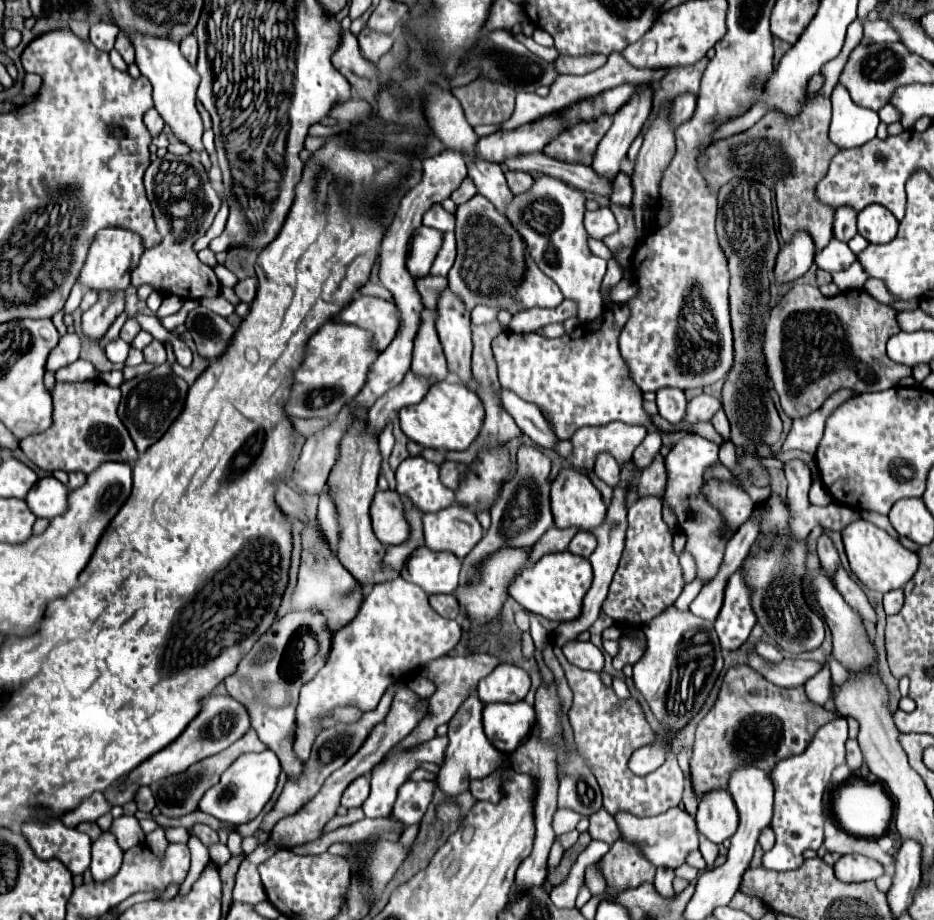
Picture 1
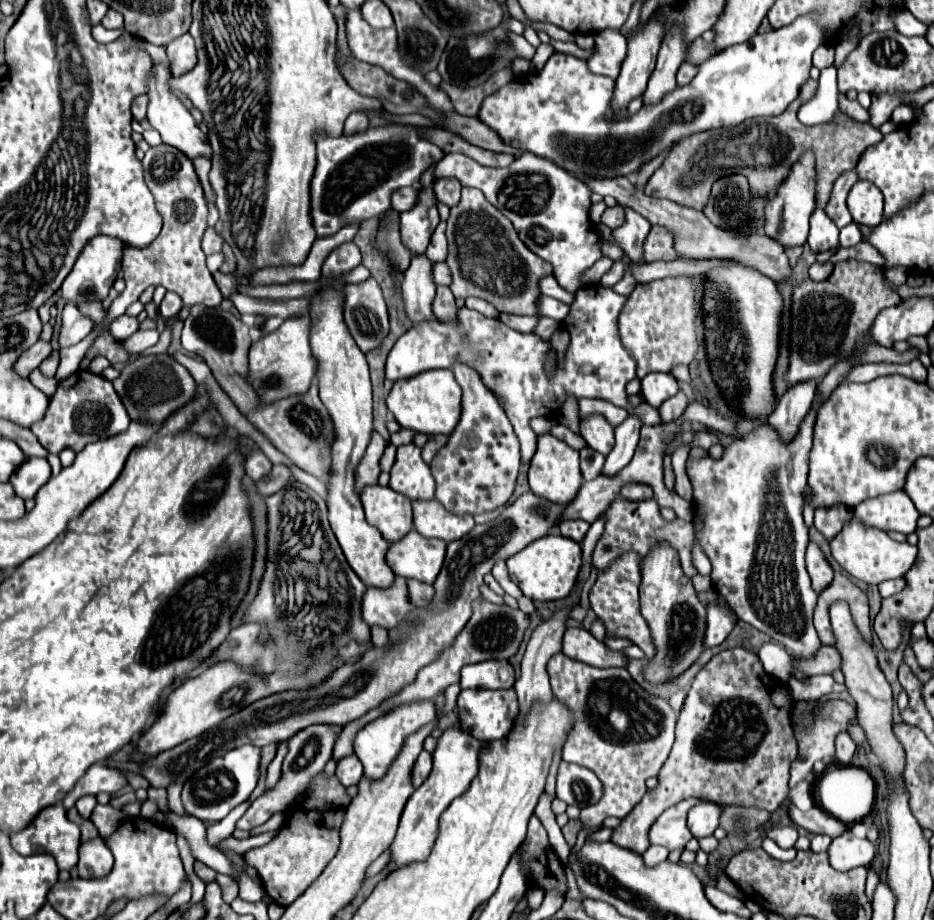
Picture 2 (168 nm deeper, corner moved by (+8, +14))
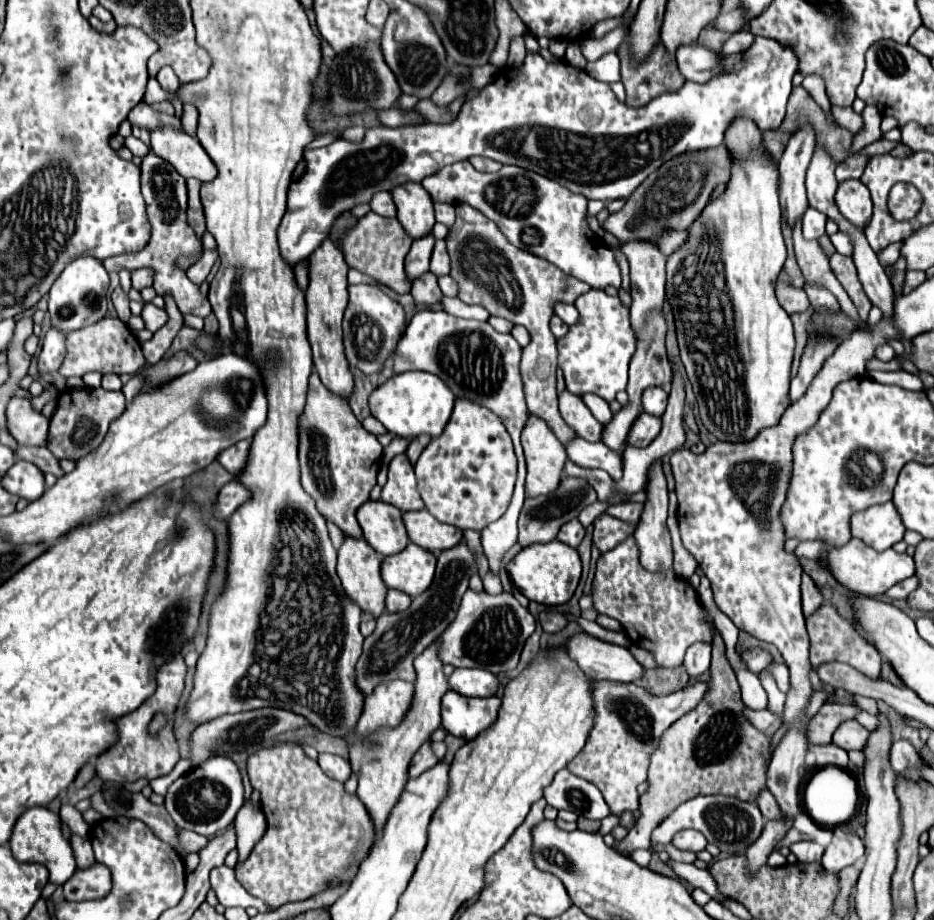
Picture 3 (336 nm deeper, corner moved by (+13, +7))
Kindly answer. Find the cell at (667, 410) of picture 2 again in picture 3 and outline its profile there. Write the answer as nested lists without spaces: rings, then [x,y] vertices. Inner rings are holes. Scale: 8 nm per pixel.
[[[643,413],[643,415],[639,415],[639,423],[635,423],[635,427],[631,427],[631,439],[627,439],[627,443],[639,443],[641,447],[645,447],[659,435],[661,427],[663,427],[661,417]]]

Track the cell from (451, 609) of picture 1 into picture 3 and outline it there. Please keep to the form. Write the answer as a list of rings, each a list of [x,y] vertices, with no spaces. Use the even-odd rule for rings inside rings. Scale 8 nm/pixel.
[[[389,589],[385,603],[387,603],[387,611],[389,611],[389,613],[399,613],[399,611],[405,611],[405,609],[411,605],[411,597],[405,595],[403,591]]]

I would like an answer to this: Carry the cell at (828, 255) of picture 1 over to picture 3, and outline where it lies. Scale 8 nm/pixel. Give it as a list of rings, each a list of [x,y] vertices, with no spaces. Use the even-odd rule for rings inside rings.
[[[809,207],[807,213],[803,215],[803,221],[801,221],[803,223],[803,237],[809,241],[823,237],[825,235],[825,221],[827,221],[827,217],[823,213]]]

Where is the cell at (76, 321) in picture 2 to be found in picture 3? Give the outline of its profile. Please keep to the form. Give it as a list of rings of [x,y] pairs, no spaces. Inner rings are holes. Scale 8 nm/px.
[[[49,329],[39,353],[39,373],[51,373],[57,371],[67,355],[67,347],[65,347],[67,337],[63,335],[63,331],[59,329]]]

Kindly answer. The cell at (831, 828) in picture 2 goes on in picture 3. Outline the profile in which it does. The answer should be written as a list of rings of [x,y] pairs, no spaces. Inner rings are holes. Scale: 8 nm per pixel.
[[[763,791],[763,795],[759,795],[757,805],[759,805],[759,809],[761,809],[761,813],[763,813],[763,817],[765,817],[767,821],[779,821],[779,819],[785,819],[781,807],[777,805],[775,797],[773,797],[769,791]]]

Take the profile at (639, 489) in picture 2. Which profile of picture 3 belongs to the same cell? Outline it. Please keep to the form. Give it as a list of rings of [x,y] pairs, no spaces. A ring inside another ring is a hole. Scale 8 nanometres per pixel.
[[[623,501],[623,503],[615,503],[607,509],[609,515],[615,515],[619,519],[625,521],[639,521],[641,513],[643,513],[643,503],[635,503],[635,501]]]

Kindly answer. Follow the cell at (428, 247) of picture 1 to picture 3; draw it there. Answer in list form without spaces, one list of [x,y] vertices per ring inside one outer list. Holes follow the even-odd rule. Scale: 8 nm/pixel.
[[[405,183],[391,191],[397,205],[397,219],[411,239],[421,239],[433,231],[433,199],[419,183]]]

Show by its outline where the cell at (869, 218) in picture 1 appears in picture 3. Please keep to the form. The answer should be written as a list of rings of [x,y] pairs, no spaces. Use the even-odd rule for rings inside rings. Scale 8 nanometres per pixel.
[[[849,179],[847,183],[839,183],[835,203],[839,211],[857,227],[865,227],[869,223],[873,203],[867,187],[861,181]]]

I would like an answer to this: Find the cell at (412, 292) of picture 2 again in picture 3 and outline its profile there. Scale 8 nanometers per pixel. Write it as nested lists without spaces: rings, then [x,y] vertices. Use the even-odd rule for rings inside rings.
[[[433,235],[413,241],[413,247],[405,257],[405,273],[407,273],[409,281],[415,281],[415,279],[423,277],[425,273],[429,273],[429,257],[433,251],[433,243],[435,243]]]

